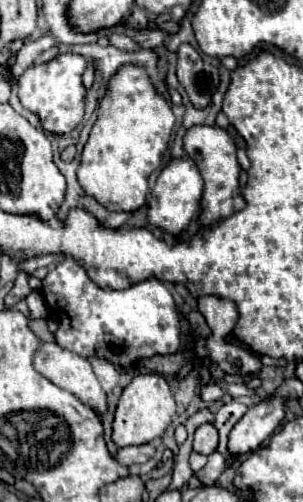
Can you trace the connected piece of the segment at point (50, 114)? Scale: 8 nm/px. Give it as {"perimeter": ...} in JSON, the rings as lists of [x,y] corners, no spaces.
{"perimeter":[[[62,53],[48,63],[30,67],[18,79],[18,99],[20,103],[38,115],[42,129],[52,135],[66,135],[78,127],[84,117],[88,89],[82,83],[82,73],[86,69],[86,59],[76,53]]]}

